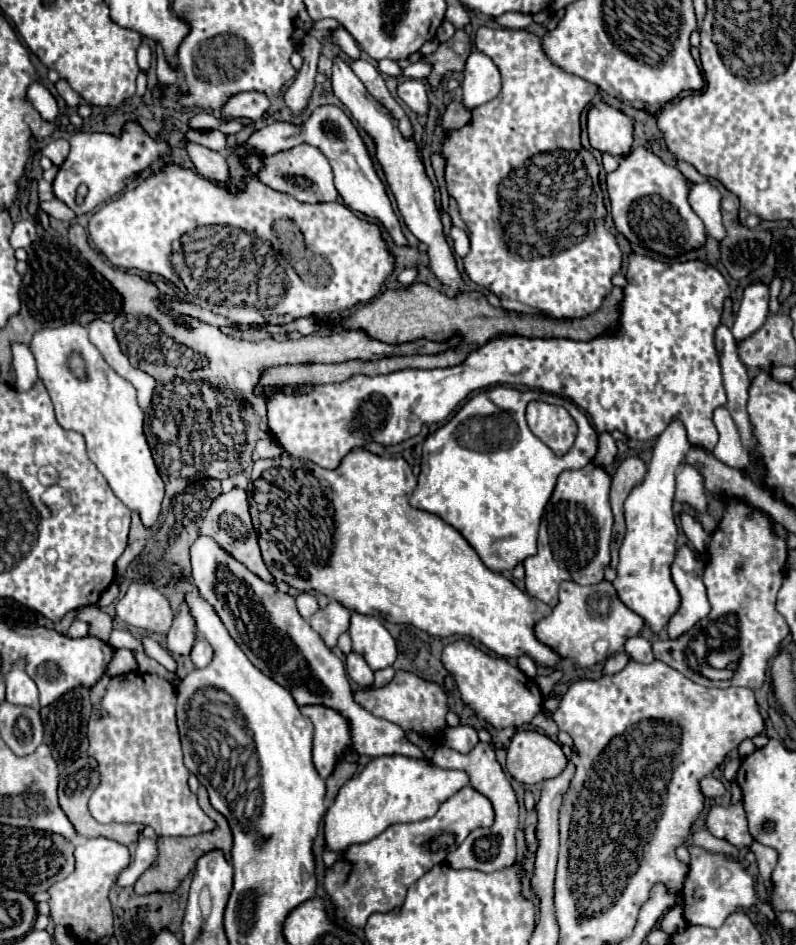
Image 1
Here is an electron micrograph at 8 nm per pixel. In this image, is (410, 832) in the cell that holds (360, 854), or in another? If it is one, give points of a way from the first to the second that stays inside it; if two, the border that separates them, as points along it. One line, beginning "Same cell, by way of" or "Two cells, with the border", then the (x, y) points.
Same cell, by way of (385, 845)

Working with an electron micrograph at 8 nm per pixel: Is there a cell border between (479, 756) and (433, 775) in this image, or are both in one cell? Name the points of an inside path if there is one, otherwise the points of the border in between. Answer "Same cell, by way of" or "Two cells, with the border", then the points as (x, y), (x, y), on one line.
Two cells, with the border (431, 758), (431, 760), (436, 765), (438, 765), (438, 767), (464, 771), (465, 774), (468, 774), (469, 786)

